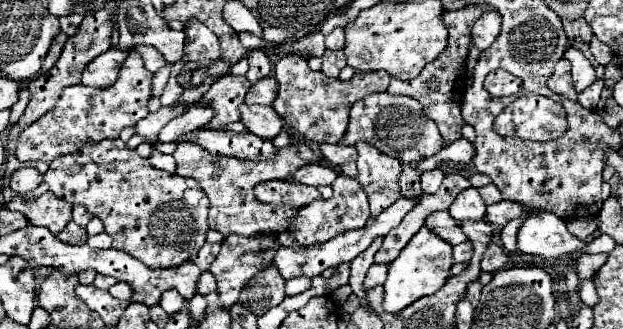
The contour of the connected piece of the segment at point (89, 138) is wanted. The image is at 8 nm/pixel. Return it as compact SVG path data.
M132 49L122 63L120 75L114 85L106 89L72 85L62 91L56 107L42 115L38 121L28 125L18 135L16 157L20 161L46 161L50 163L58 155L74 153L82 145L98 143L102 139L116 139L124 127L136 125L142 117L148 115L148 99L152 97L152 77L144 67L144 61L136 49Z

